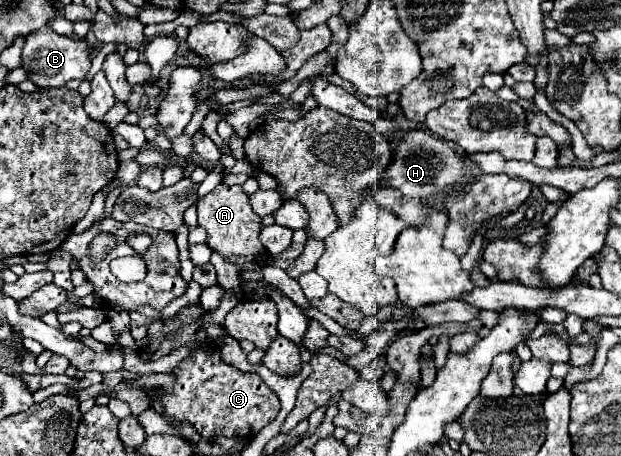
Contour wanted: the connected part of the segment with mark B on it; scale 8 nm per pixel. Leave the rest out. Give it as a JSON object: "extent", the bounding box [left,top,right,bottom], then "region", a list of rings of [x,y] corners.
{"extent":[22,27,90,89],"region":[[[50,27],[32,31],[26,35],[26,45],[22,49],[22,67],[30,71],[28,79],[36,83],[40,89],[64,87],[70,79],[84,79],[90,69],[88,47],[84,41],[74,41],[70,37],[58,35]]]}

